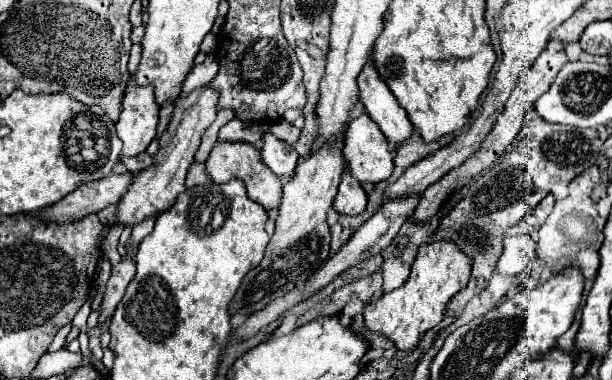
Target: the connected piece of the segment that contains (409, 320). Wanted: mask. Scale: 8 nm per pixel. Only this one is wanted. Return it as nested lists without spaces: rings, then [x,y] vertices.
[[[434,242],[418,248],[418,258],[412,264],[410,278],[402,288],[384,292],[384,296],[368,304],[364,310],[364,326],[366,330],[388,338],[394,342],[398,350],[414,350],[420,344],[420,338],[430,328],[438,326],[444,320],[446,306],[454,294],[466,288],[470,278],[470,258],[460,252],[460,248],[452,242]]]

